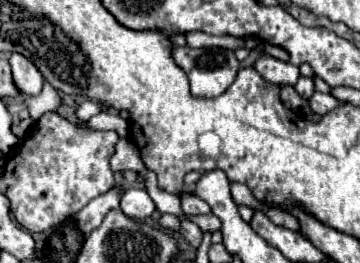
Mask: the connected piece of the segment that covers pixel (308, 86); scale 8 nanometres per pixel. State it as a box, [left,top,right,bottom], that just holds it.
[296,76,314,100]

